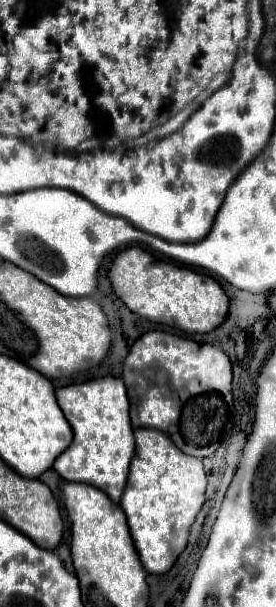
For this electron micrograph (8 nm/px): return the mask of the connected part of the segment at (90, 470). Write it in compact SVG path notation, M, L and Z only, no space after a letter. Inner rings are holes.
M100 377L86 383L76 383L60 387L56 391L58 405L68 419L74 441L72 445L54 461L54 469L66 481L80 481L102 489L112 501L120 501L128 465L134 455L134 435L130 425L130 402L126 397L126 385L118 377Z

